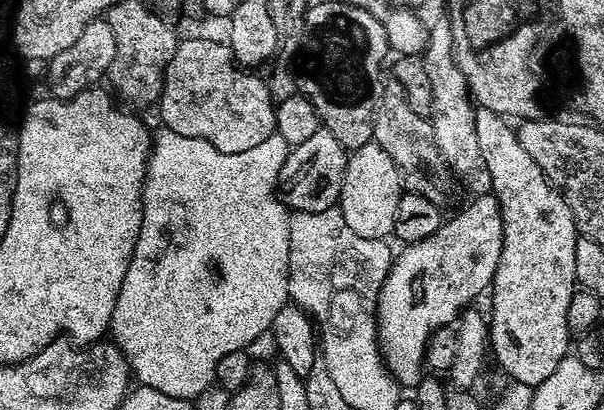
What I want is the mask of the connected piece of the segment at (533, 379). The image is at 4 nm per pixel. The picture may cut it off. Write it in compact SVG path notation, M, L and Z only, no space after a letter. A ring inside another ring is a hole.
M481 107L475 108L474 118L480 165L483 170L486 168L490 176L489 188L500 207L504 235L500 263L496 267L492 292L489 294L488 349L510 381L536 386L548 379L556 367L560 367L572 349L572 335L568 331L568 303L572 303L572 295L576 291L576 243L580 234L574 226L568 204L550 184L544 171L536 167L536 159L524 151L515 126L502 114Z

